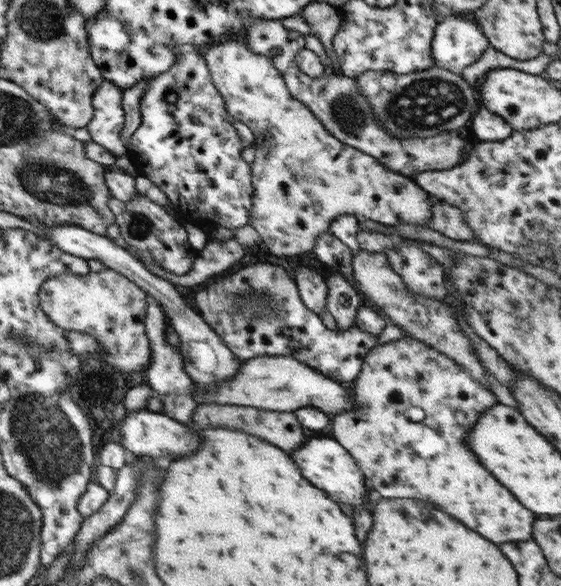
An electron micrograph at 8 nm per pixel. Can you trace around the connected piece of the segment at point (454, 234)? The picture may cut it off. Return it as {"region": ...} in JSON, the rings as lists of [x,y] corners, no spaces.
{"region":[[[433,196],[433,218],[429,220],[426,227],[440,232],[452,240],[476,240],[473,236],[473,229],[465,220],[465,213],[460,208],[443,199]]]}

